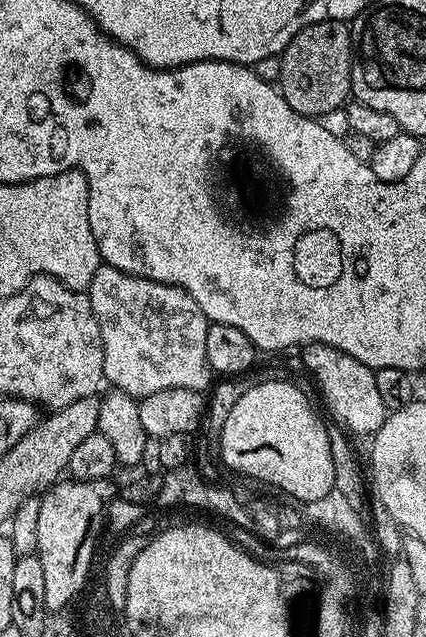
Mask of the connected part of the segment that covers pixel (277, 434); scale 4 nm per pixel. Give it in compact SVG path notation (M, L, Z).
M270 379L267 383L247 386L244 397L232 405L228 421L224 421L222 435L218 439L217 450L222 451L222 459L234 471L247 475L250 479L259 479L262 483L271 483L279 487L286 495L299 499L302 505L320 501L324 493L334 490L334 470L332 469L332 449L326 432L327 424L318 420L310 399L294 383L285 383L282 379Z

